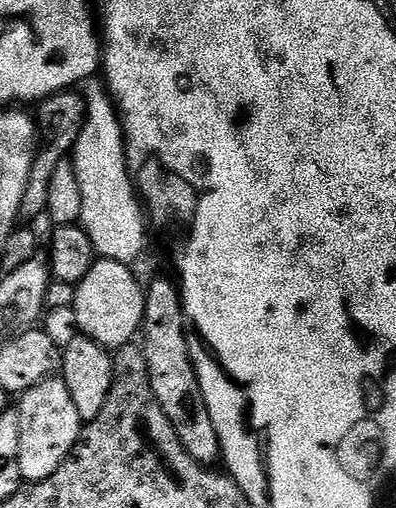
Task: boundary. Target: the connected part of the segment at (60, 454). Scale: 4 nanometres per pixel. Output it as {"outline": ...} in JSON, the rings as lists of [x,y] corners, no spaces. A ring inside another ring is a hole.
{"outline":[[[51,377],[32,385],[17,400],[16,410],[20,421],[20,453],[18,464],[26,483],[43,483],[70,456],[75,445],[82,437],[83,421],[76,413],[72,395],[61,377]]]}

